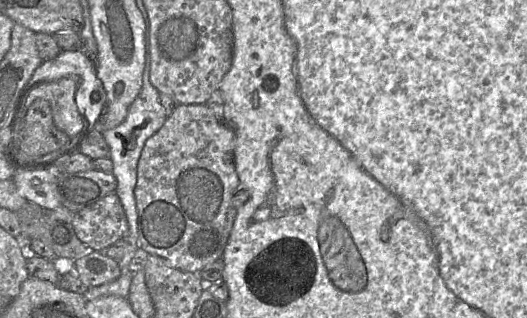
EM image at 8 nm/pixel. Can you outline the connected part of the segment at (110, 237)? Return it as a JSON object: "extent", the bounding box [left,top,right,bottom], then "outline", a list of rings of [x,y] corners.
{"extent":[73,194,128,251],"outline":[[[108,194],[73,215],[78,238],[89,248],[103,251],[123,239],[128,231],[125,210],[115,194]]]}

